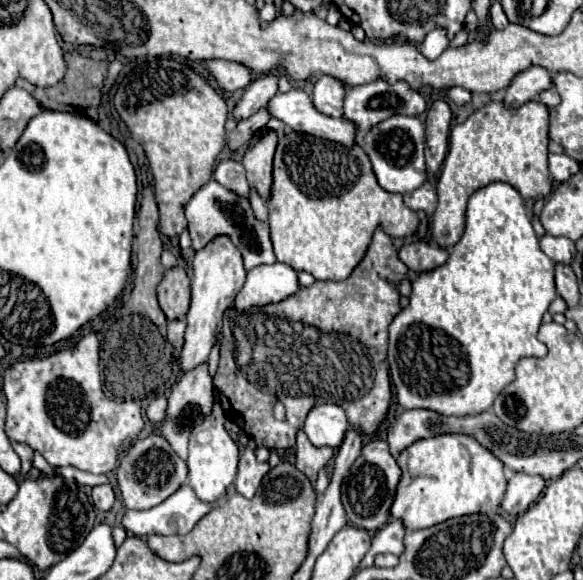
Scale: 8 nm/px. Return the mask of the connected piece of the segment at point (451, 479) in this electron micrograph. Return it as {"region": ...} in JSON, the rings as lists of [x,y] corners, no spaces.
{"region":[[[438,435],[420,439],[398,455],[402,469],[400,485],[392,501],[390,517],[400,519],[404,529],[426,529],[452,517],[498,511],[506,477],[504,465],[468,435]]]}

